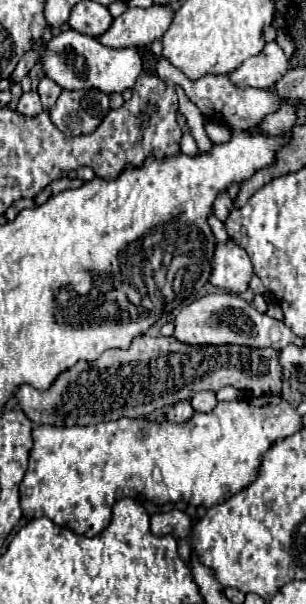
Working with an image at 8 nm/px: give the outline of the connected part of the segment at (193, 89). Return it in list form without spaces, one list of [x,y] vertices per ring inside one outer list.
[[[157,57],[157,75],[165,81],[181,85],[185,89],[185,95],[201,109],[205,119],[215,121],[215,123],[223,123],[233,131],[243,131],[245,127],[255,127],[257,119],[263,119],[265,115],[277,111],[281,105],[281,99],[273,91],[251,89],[251,87],[241,89],[241,87],[235,87],[229,81],[229,77],[225,77],[225,75],[205,75],[197,81],[191,81],[181,71],[177,71],[165,57]]]

